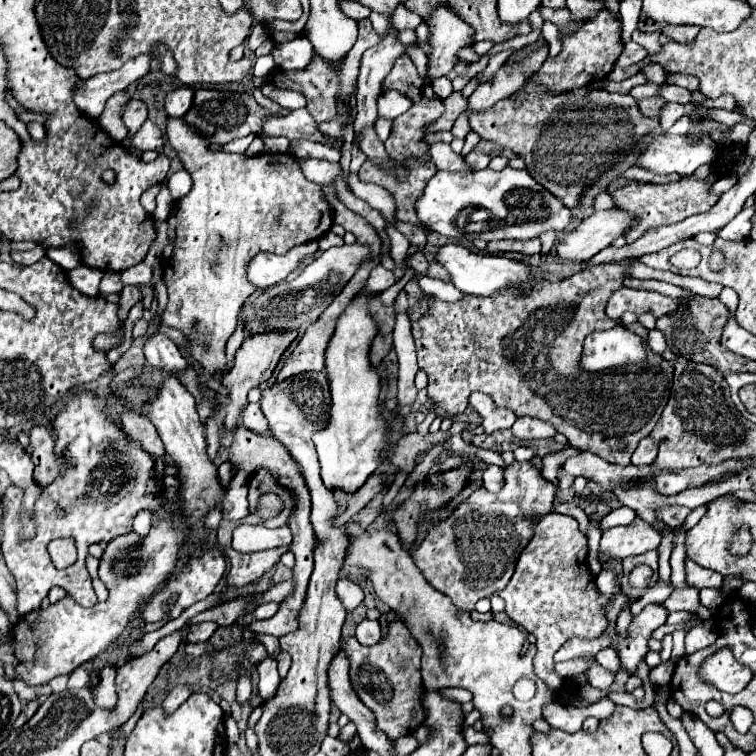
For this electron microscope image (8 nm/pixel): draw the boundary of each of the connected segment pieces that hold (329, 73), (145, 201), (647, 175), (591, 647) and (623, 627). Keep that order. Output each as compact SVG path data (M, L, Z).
M362 19L362 21L358 21L358 39L356 39L354 47L350 49L350 53L342 59L342 69L334 69L334 65L330 65L328 61L322 61L322 57L318 57L318 53L314 53L314 57L306 69L300 69L300 71L276 69L272 73L272 85L276 89L284 89L284 91L300 91L306 97L306 109L314 117L314 121L318 121L318 123L330 121L330 117L334 117L334 113L338 113L338 97L342 97L342 101L350 101L354 97L360 57L366 49L378 45L378 41L380 41L380 37L374 33L370 21Z
M158 185L150 187L150 189L142 195L142 207L146 209L146 213L148 213L148 215L152 215L152 213L154 213L154 209L156 209L156 201L154 201L156 193L158 193Z
M630 167L626 173L624 173L626 179L636 179L636 181L652 181L652 183L668 183L668 181L678 181L682 179L682 175L678 173L672 173L672 175L658 175L658 173L652 173L648 169L642 169L642 167Z
M572 637L570 641L566 641L554 655L554 661L566 661L566 659L574 659L574 657L584 657L584 655L596 655L600 649L610 647L608 637L598 637L592 641L582 641L578 637Z
M626 605L626 607L620 611L620 615L618 615L618 633L620 633L620 637L628 637L630 621L632 621L632 615L630 615L628 605Z

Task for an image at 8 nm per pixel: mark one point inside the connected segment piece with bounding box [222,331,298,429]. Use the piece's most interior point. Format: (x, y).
(256, 359)

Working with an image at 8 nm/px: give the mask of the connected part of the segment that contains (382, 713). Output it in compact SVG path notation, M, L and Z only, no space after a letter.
M390 619L388 637L374 647L360 645L354 637L340 641L350 661L350 681L360 701L372 709L378 727L396 741L402 735L410 735L424 723L424 685L420 677L422 647L410 637L410 631L400 619Z

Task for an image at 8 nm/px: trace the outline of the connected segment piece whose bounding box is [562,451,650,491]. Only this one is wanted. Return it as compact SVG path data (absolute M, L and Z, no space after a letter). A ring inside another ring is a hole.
M582 451L576 457L570 457L564 465L562 471L568 475L582 475L586 479L592 479L602 485L604 491L612 491L612 483L618 481L630 481L630 479L648 479L650 477L650 467L618 467L612 465L598 455L590 451Z

